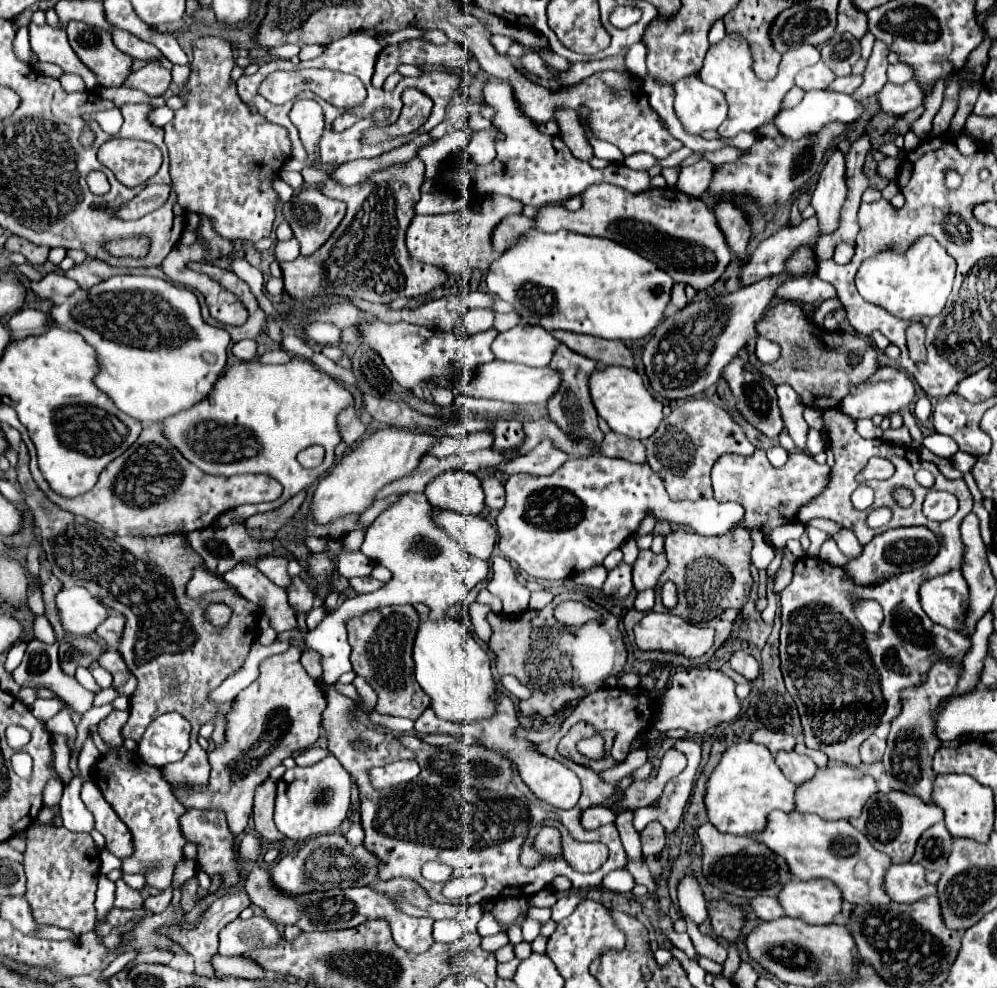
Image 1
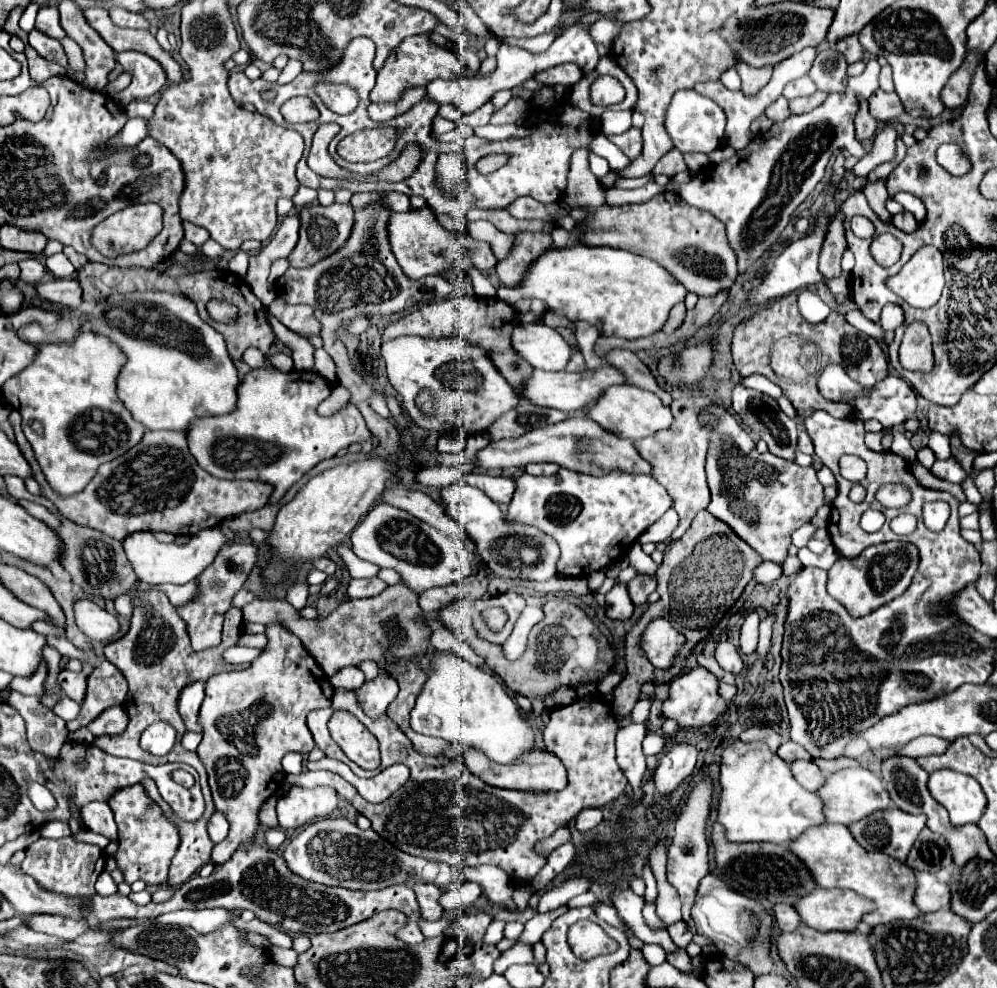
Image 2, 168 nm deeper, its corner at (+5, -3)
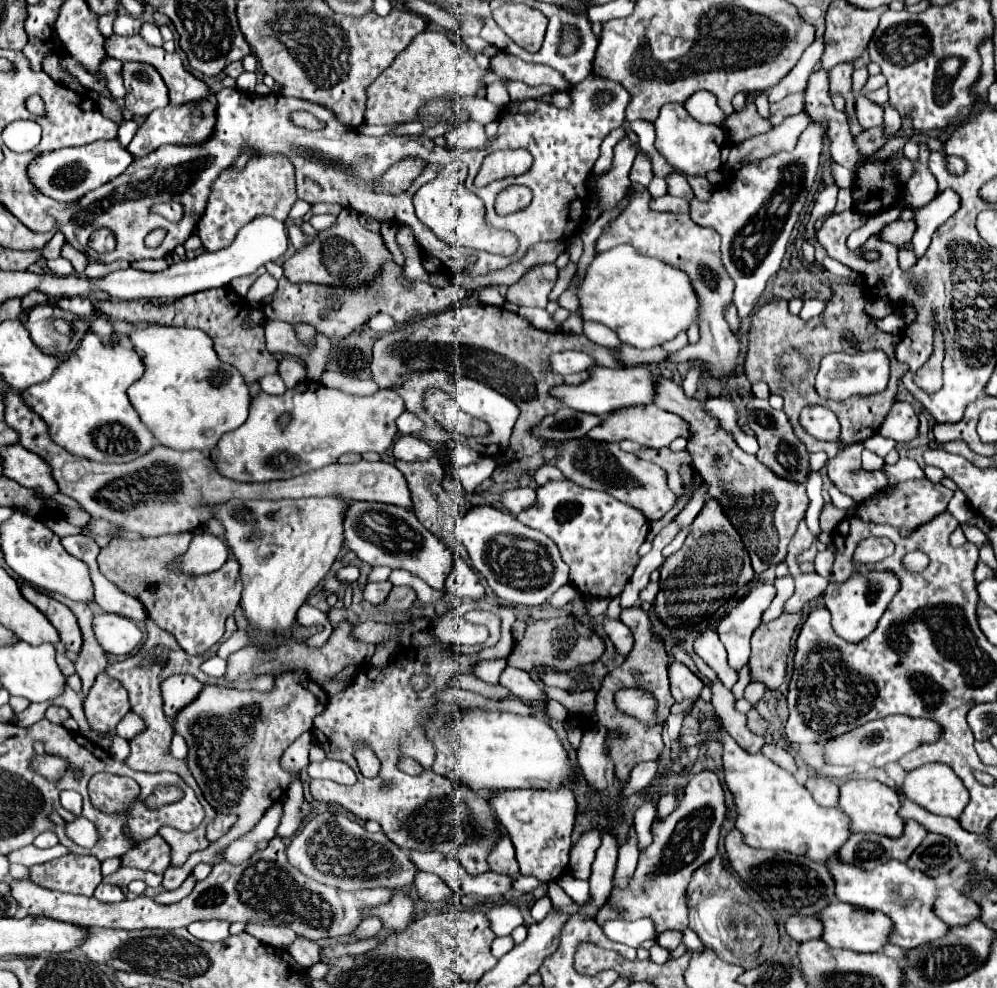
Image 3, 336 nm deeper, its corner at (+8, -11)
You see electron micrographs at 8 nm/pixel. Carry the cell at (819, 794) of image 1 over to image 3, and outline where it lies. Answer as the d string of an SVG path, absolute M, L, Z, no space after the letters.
M850 779L840 785L838 809L850 819L852 833L882 833L886 837L900 837L904 829L904 821L898 817L900 799L896 791L880 781L864 781L864 779Z

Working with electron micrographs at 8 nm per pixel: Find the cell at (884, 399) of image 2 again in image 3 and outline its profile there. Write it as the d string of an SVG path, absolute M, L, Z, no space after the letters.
M896 399L878 433L898 443L912 441L918 435L918 415L914 413L914 407L908 401Z

